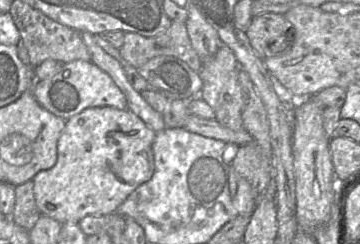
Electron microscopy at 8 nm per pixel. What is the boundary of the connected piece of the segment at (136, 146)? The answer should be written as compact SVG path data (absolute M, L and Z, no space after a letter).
M91 107L71 117L66 121L65 129L58 140L58 159L55 166L38 172L33 178L33 192L38 210L61 224L78 223L87 215L101 216L116 212L139 185L153 176L155 138L156 132L129 109Z

